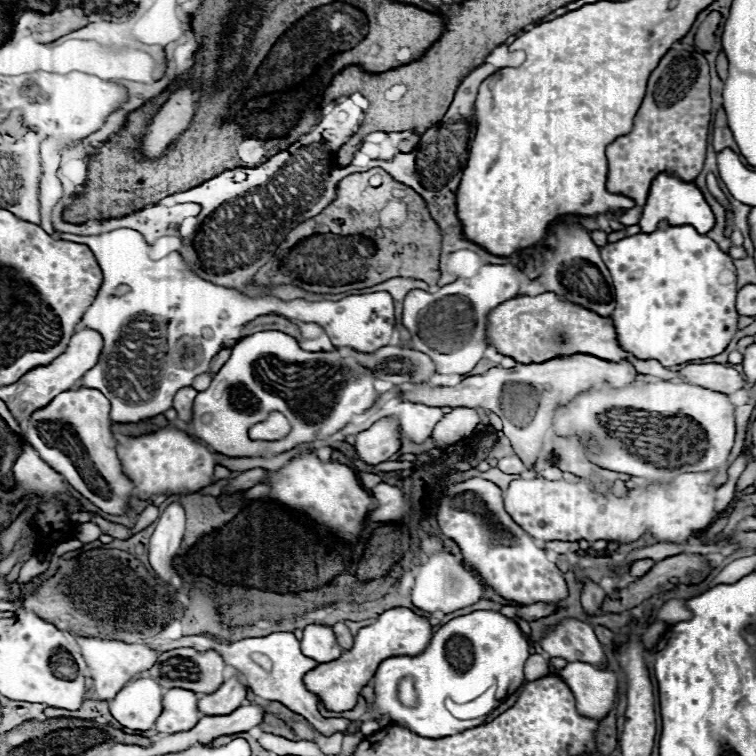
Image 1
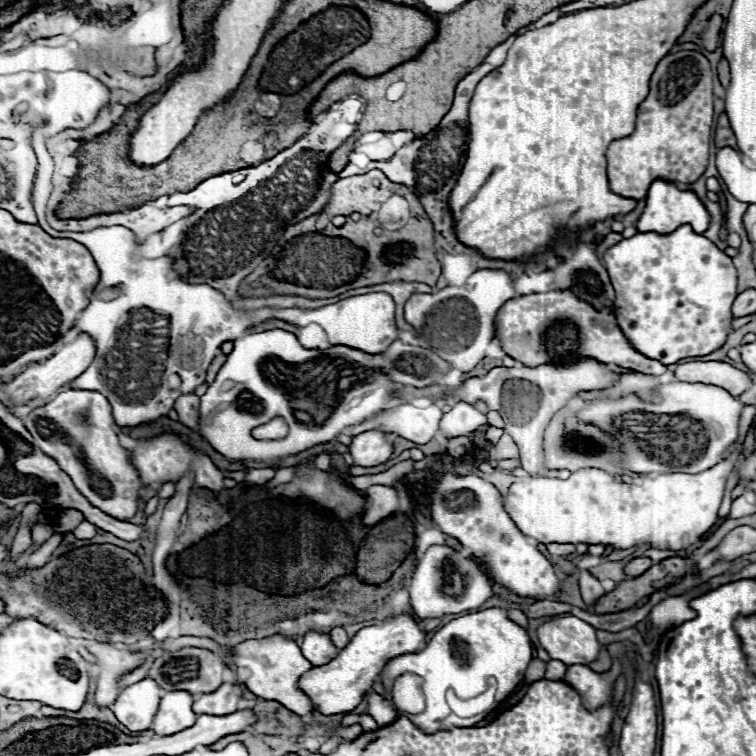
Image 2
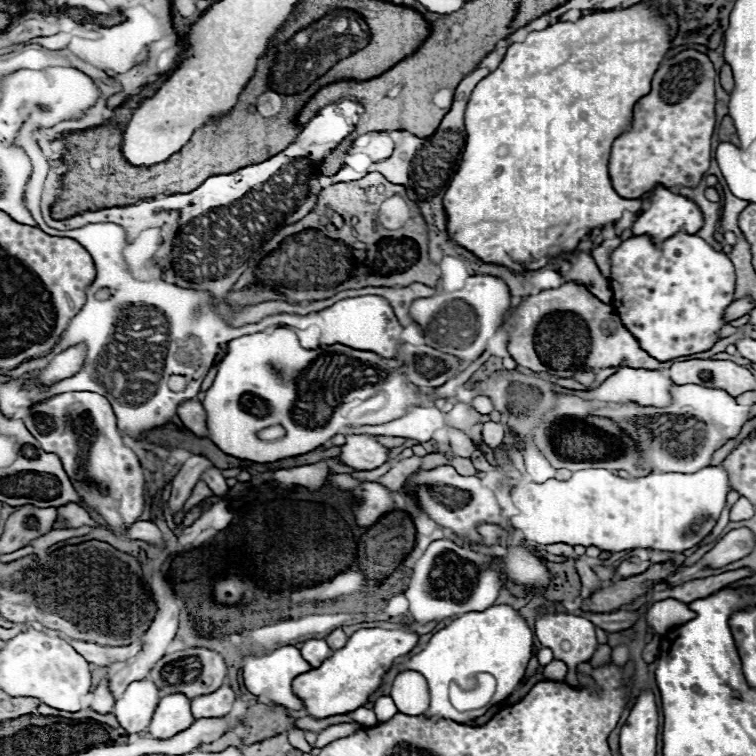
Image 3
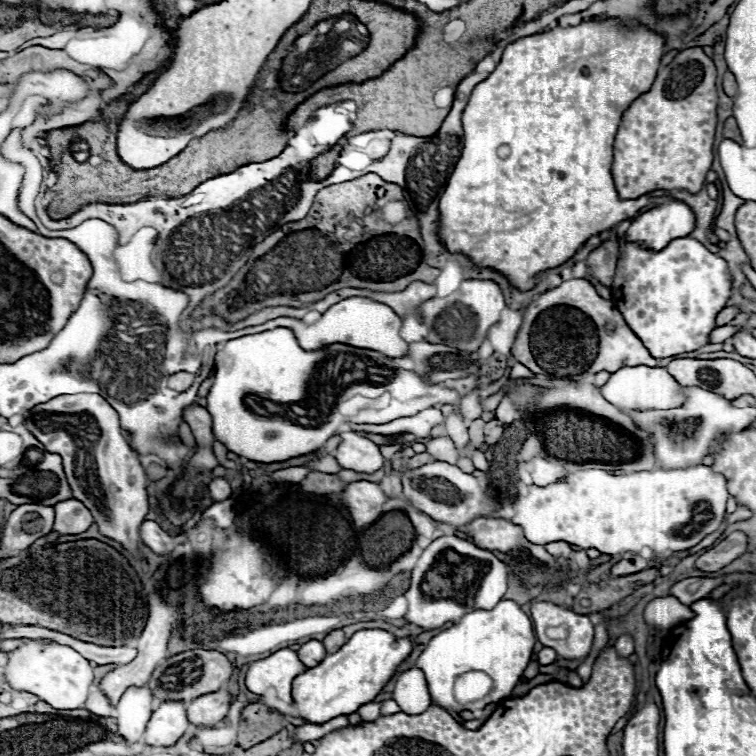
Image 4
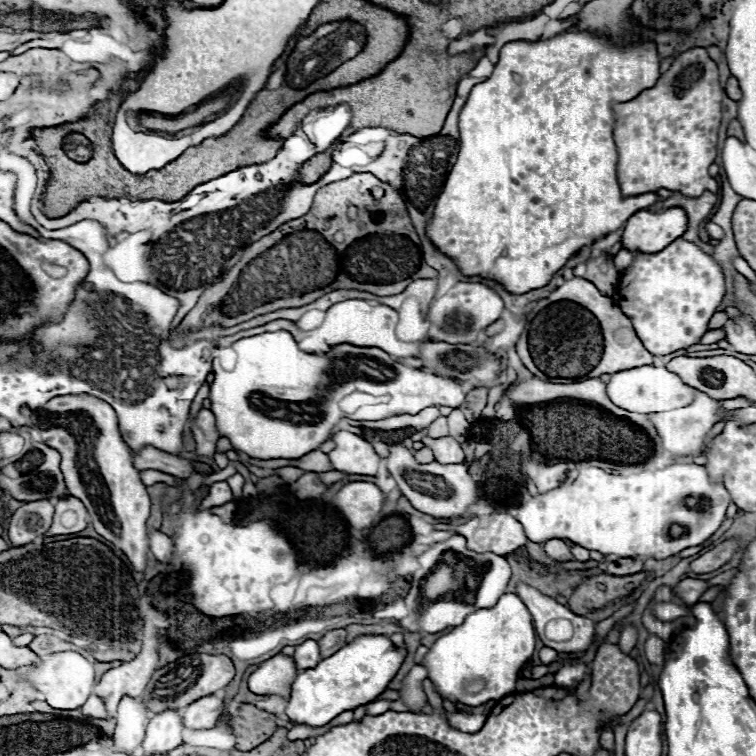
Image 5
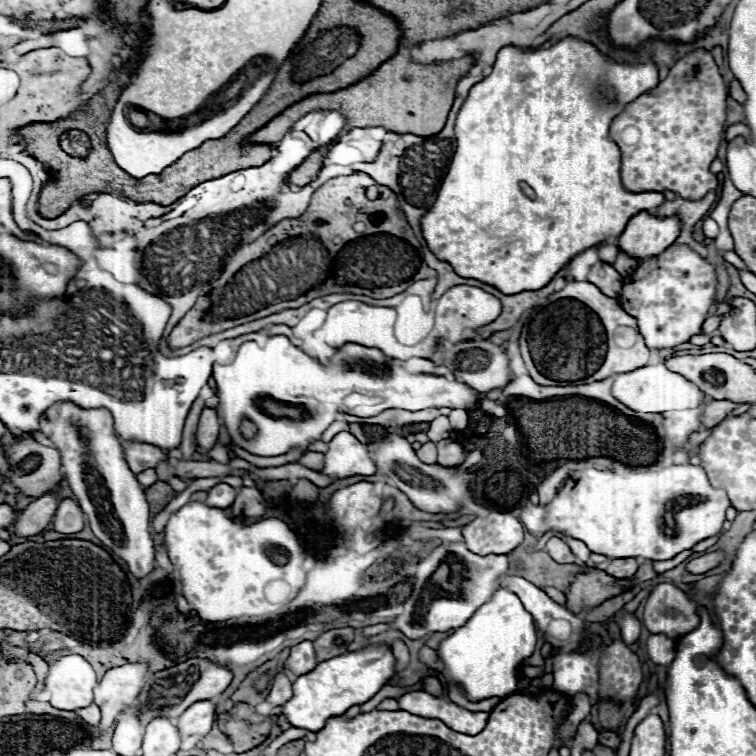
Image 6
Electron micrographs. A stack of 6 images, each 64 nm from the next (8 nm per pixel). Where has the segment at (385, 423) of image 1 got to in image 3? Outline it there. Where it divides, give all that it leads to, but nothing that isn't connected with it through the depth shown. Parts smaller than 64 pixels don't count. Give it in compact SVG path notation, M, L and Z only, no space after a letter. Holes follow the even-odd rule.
M348 434L346 444L340 448L338 460L354 470L374 470L382 466L388 456L386 448L368 434Z

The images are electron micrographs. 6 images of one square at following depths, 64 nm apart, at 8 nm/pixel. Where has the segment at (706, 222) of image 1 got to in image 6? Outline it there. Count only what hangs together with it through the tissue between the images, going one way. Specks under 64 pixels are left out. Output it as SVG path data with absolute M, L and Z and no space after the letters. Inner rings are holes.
M640 212L630 218L628 226L618 238L620 252L638 258L648 260L652 256L662 254L668 246L676 242L680 234L680 220L676 216L672 218L656 218L648 212Z

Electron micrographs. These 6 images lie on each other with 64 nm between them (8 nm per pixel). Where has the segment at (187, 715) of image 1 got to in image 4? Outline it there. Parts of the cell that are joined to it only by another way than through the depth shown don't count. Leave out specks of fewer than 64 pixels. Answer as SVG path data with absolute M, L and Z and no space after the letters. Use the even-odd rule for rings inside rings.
M162 702L146 726L144 742L156 748L176 744L188 726L184 702Z

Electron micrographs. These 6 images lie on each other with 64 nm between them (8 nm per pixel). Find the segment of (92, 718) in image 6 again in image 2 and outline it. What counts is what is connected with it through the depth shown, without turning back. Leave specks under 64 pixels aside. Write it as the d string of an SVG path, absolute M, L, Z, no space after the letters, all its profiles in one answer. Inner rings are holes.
M88 642L88 650L96 654L98 658L96 664L100 664L94 704L100 708L110 708L118 698L120 676L140 666L146 658L146 652L128 652L126 646L122 644L102 644L102 642Z

